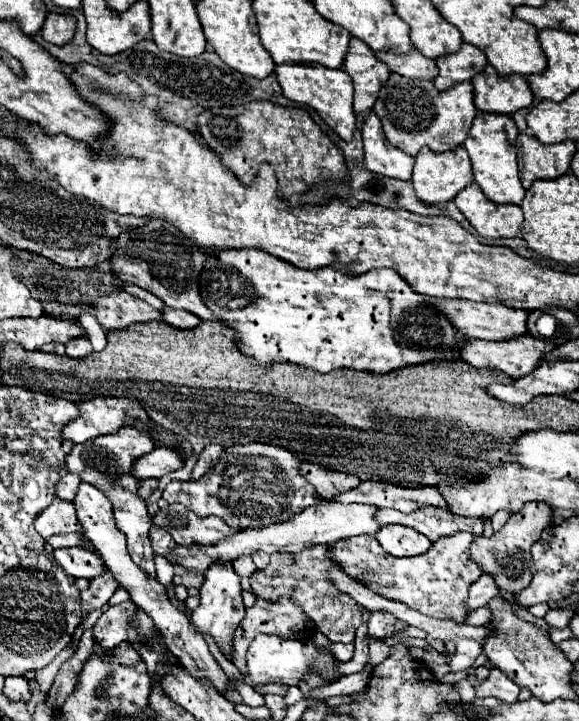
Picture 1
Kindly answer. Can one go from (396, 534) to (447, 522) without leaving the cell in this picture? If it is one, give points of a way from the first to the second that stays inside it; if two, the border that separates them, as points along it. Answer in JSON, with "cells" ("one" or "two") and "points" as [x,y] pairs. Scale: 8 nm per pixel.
{"cells":"two","points":[[381,527],[391,524],[405,525],[415,529],[418,533],[422,533],[432,543]]}

